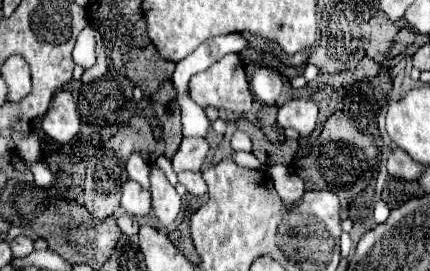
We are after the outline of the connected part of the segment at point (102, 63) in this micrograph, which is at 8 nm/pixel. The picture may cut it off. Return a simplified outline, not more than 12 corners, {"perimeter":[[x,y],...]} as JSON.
{"perimeter":[[97,32],[96,63],[84,71],[82,81],[90,83],[108,71],[105,42]]}

